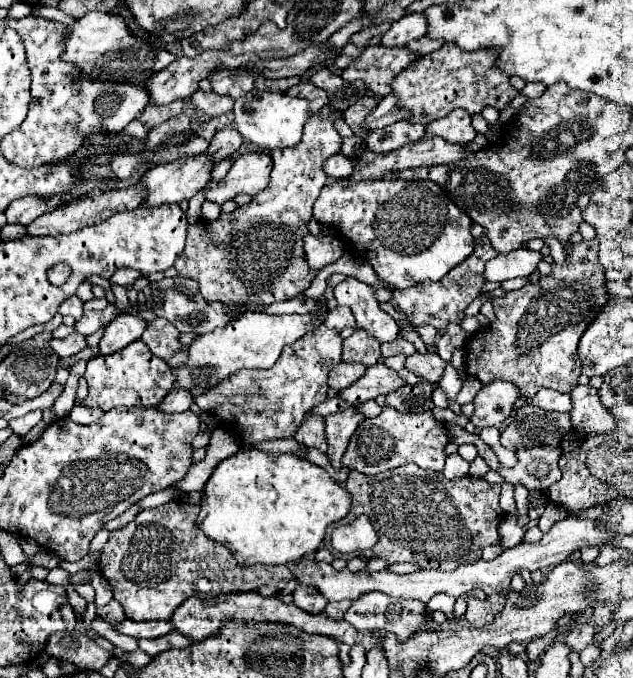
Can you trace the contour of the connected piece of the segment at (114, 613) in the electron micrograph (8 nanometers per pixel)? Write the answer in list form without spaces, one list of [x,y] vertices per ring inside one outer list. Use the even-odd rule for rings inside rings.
[[[110,601],[108,605],[104,605],[104,607],[98,607],[96,609],[96,613],[98,613],[98,617],[102,617],[104,621],[108,621],[108,623],[118,623],[118,621],[122,621],[124,619],[124,611],[122,611],[122,605],[118,603],[118,601]]]

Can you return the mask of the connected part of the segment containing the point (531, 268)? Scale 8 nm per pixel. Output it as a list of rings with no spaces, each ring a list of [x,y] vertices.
[[[526,247],[506,253],[506,255],[496,255],[486,263],[486,279],[488,281],[502,281],[502,279],[512,279],[512,277],[528,277],[538,269],[538,263],[542,261],[540,251],[530,251]]]

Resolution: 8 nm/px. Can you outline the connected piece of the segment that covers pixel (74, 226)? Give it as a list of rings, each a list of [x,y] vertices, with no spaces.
[[[128,187],[128,189],[114,189],[114,193],[96,193],[92,197],[82,197],[80,201],[74,201],[66,207],[58,207],[42,217],[38,217],[34,223],[30,223],[28,235],[62,235],[62,233],[72,233],[78,231],[82,227],[90,227],[90,225],[98,225],[104,219],[112,217],[118,211],[124,209],[136,209],[142,203],[142,191],[138,191],[138,187]]]

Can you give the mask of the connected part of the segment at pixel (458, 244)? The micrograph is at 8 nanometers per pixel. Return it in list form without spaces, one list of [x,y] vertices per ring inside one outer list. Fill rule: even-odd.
[[[376,179],[376,181],[334,181],[326,185],[320,197],[314,203],[314,219],[318,223],[334,225],[340,237],[350,245],[356,255],[366,259],[380,281],[406,289],[420,281],[438,281],[452,267],[462,263],[474,251],[472,237],[472,221],[470,217],[458,209],[446,193],[432,181],[400,181],[400,179]]]

